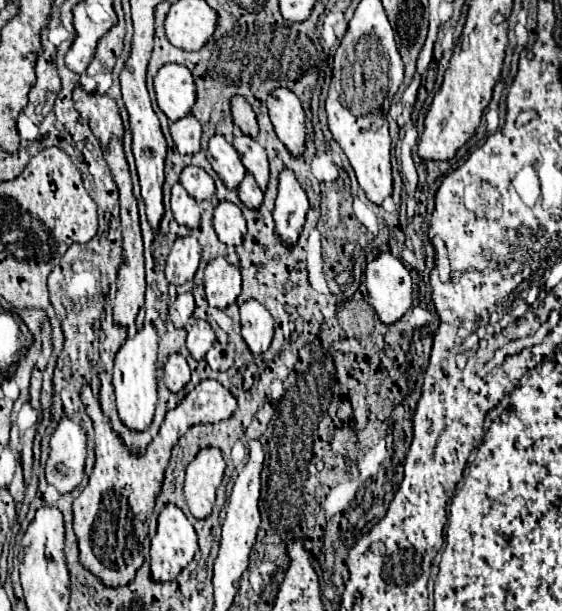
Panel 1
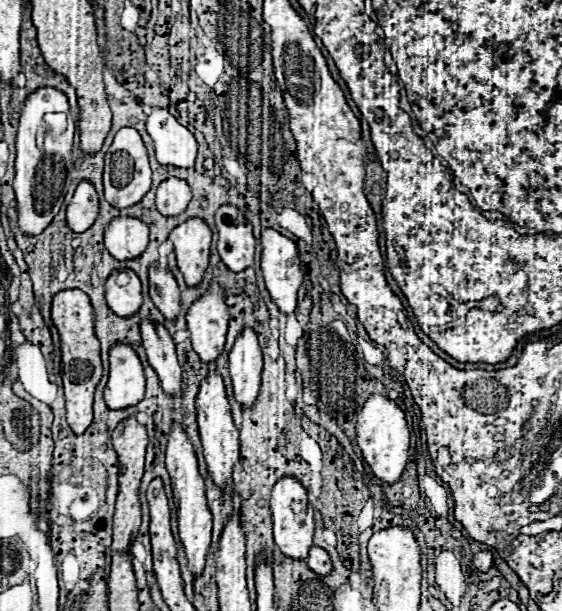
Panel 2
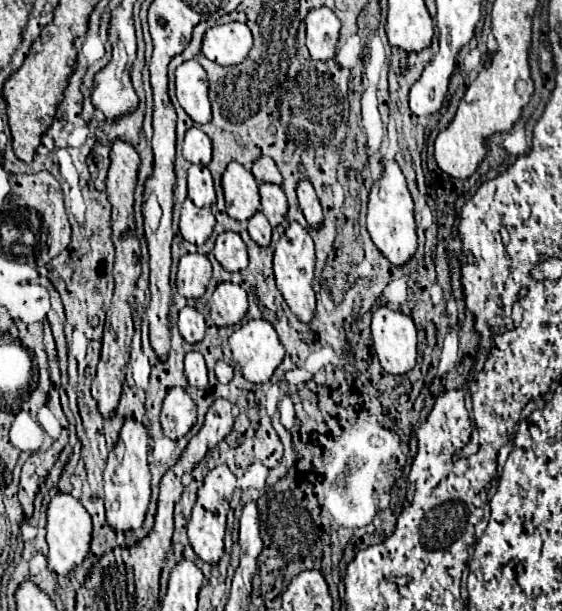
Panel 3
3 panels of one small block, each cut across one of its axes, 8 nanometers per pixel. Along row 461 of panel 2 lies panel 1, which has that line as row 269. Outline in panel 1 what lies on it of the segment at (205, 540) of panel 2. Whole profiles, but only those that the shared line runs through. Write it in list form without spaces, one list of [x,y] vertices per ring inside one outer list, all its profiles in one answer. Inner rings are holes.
[[[192,236],[178,238],[166,258],[166,278],[170,284],[184,284],[194,278],[200,262],[200,244]]]

